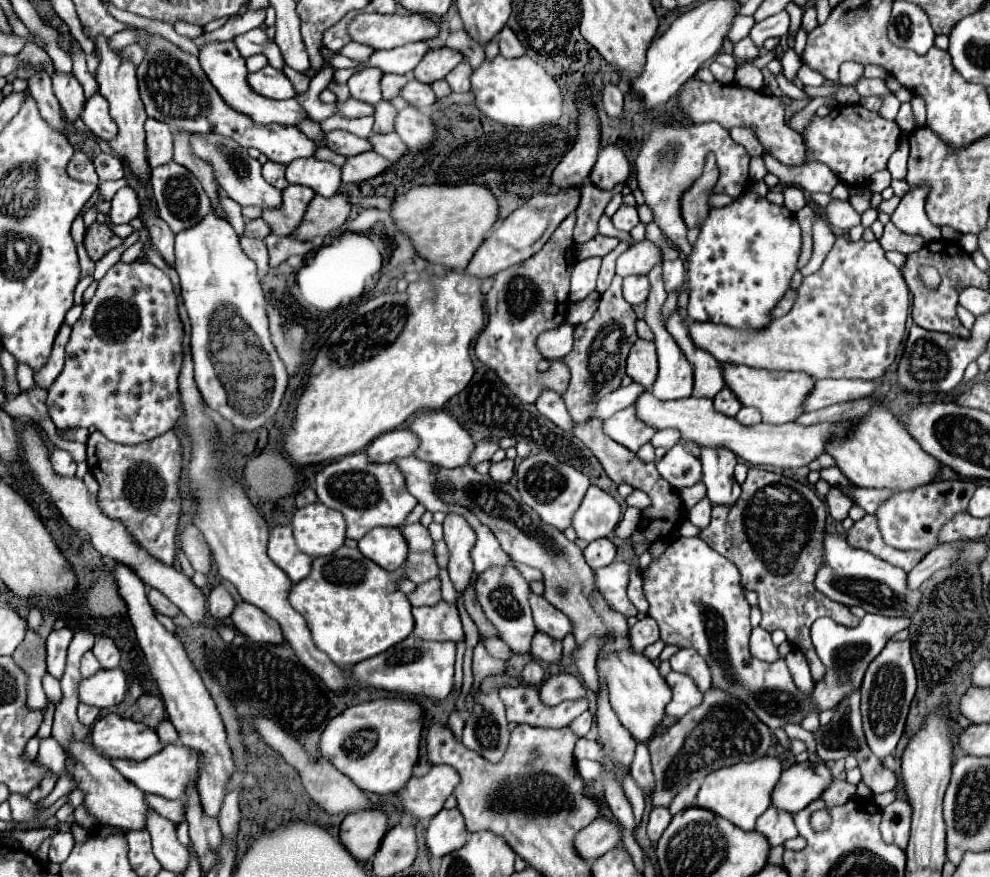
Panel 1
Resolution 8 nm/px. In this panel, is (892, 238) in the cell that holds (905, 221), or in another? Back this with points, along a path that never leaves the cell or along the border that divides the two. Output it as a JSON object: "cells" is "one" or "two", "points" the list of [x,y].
{"cells":"two","points":[[891,221],[899,230],[901,230],[901,232],[904,232],[908,235],[922,236],[925,239],[926,243]]}

